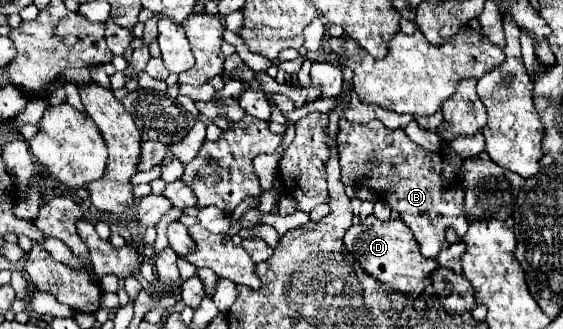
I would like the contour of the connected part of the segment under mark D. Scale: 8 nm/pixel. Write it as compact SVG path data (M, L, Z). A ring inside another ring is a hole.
M369 215L345 231L343 243L367 273L405 295L419 295L425 287L429 287L431 273L439 267L437 259L425 259L419 253L419 243L403 219L379 221L375 215Z

